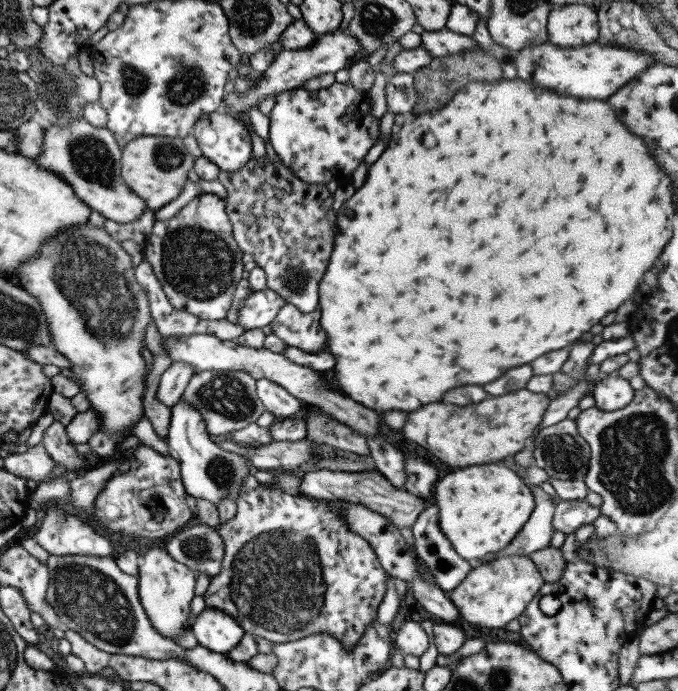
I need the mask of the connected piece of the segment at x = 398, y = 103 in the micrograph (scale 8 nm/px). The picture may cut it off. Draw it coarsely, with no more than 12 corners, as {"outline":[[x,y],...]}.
{"outline":[[397,72],[385,86],[386,110],[409,116],[420,94],[410,74]]}

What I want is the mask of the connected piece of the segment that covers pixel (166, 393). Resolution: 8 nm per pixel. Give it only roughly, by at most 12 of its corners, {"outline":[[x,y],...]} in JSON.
{"outline":[[173,361],[157,382],[157,400],[169,408],[194,376],[191,363]]}

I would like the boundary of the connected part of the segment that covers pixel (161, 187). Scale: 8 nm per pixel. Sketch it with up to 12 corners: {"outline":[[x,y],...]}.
{"outline":[[139,136],[121,179],[152,211],[177,198],[195,160],[181,139]]}

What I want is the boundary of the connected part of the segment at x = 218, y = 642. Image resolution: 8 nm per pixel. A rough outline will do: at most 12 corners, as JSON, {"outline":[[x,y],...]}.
{"outline":[[205,608],[190,627],[197,646],[227,655],[245,632]]}

